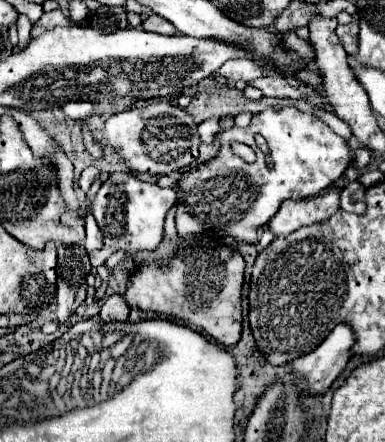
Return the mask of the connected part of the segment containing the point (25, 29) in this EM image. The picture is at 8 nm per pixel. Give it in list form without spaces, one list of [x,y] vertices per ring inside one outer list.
[[[20,16],[18,18],[18,38],[20,38],[20,48],[24,48],[30,40],[30,28],[32,28],[32,22],[26,18],[26,16]]]

